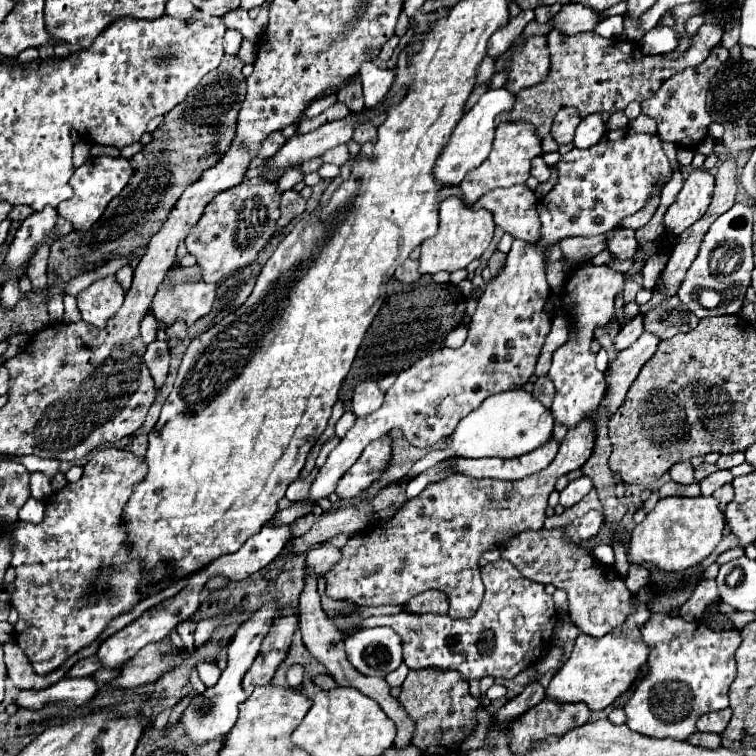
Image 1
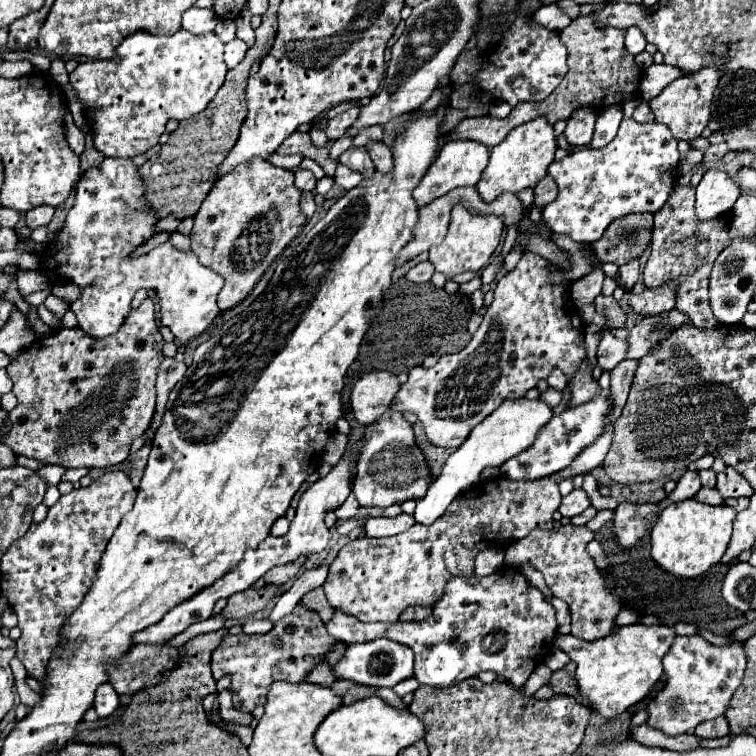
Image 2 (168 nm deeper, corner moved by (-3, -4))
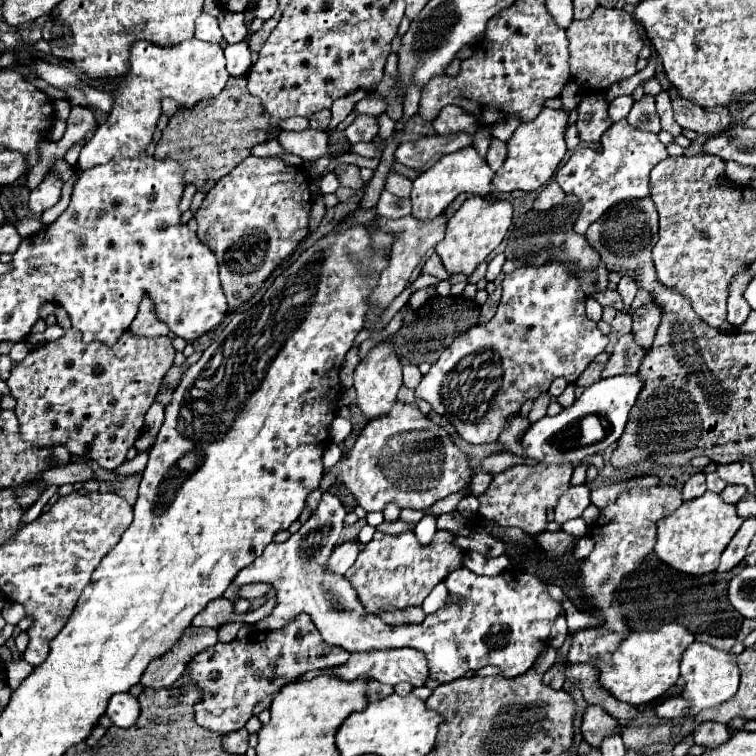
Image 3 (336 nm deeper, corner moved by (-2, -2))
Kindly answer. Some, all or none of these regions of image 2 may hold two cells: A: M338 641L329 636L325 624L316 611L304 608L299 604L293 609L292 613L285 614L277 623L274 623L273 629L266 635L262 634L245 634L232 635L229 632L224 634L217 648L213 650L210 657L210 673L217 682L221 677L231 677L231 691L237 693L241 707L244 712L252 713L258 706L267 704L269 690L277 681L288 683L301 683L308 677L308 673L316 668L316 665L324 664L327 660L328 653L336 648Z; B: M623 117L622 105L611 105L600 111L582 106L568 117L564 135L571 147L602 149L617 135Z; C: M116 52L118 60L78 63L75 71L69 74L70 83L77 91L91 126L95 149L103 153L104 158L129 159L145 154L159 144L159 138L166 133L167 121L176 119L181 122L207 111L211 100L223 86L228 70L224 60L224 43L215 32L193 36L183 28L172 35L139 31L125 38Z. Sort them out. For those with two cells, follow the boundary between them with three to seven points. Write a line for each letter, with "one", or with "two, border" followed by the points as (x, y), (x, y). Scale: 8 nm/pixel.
A: one
B: two, border (599, 111), (596, 115), (590, 145)
C: one

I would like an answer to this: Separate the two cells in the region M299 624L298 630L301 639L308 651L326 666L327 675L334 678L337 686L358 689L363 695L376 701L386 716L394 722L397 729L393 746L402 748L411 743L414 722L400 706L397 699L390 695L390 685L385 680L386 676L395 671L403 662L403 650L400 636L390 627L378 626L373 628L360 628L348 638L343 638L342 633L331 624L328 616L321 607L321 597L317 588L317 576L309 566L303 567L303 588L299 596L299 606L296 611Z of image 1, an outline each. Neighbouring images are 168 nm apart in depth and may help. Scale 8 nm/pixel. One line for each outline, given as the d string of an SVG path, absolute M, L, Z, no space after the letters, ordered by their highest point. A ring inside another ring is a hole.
M309 566L303 567L303 588L299 596L299 606L296 611L299 624L298 630L301 633L301 639L308 651L314 655L315 660L318 660L326 666L327 675L334 678L337 686L351 687L358 689L363 695L367 695L370 699L376 701L380 705L386 716L394 722L397 729L396 737L394 738L393 746L402 748L411 743L413 731L415 729L414 722L406 714L406 711L400 706L397 699L390 695L390 685L385 678L369 677L359 673L357 669L350 664L345 652L342 633L331 624L328 616L324 614L321 607L321 597L317 588L317 576L314 570L310 570Z
M390 627L360 628L357 633L345 638L344 646L350 664L359 673L369 677L386 678L391 671L395 671L403 662L400 636Z

